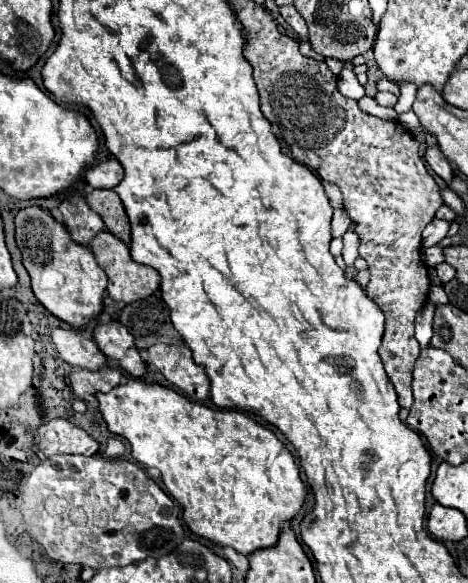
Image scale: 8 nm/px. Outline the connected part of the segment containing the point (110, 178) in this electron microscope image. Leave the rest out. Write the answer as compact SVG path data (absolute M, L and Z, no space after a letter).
M107 158L85 170L85 182L91 188L115 188L117 180L121 180L121 174L123 166L115 158Z

